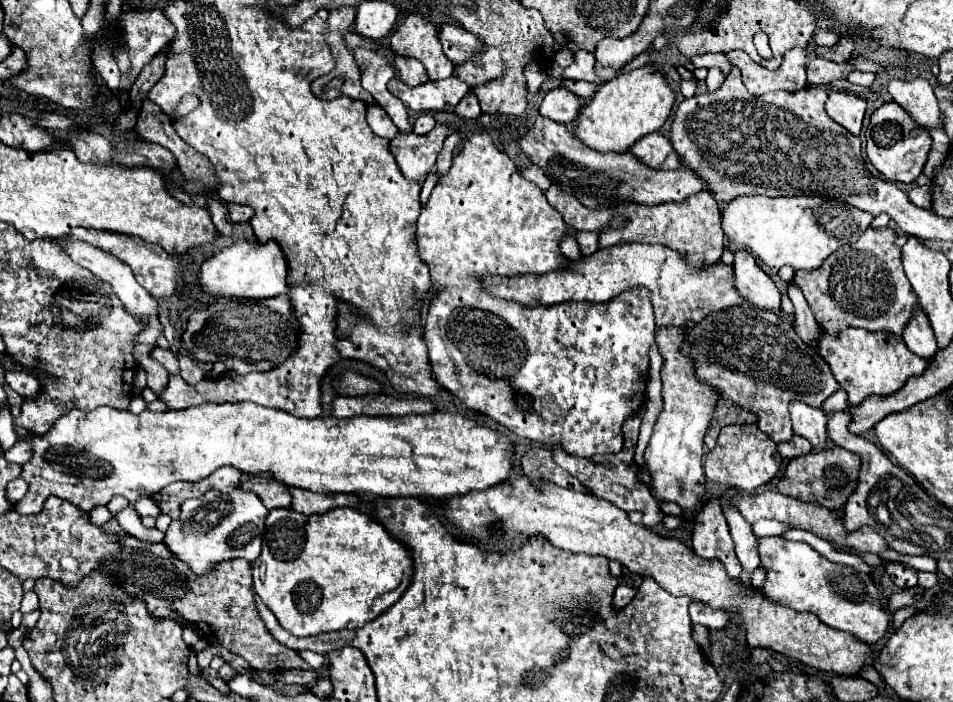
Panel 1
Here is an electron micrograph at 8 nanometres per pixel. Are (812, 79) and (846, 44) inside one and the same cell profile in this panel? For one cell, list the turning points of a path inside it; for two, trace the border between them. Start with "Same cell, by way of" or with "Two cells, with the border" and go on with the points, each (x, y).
Two cells, with the border (816, 58), (822, 57), (823, 59), (828, 59), (829, 61), (838, 64), (853, 61)

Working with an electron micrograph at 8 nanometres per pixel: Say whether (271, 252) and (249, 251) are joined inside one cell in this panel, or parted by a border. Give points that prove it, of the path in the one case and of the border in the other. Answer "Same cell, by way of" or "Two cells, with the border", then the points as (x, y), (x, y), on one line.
Same cell, by way of (258, 259)

